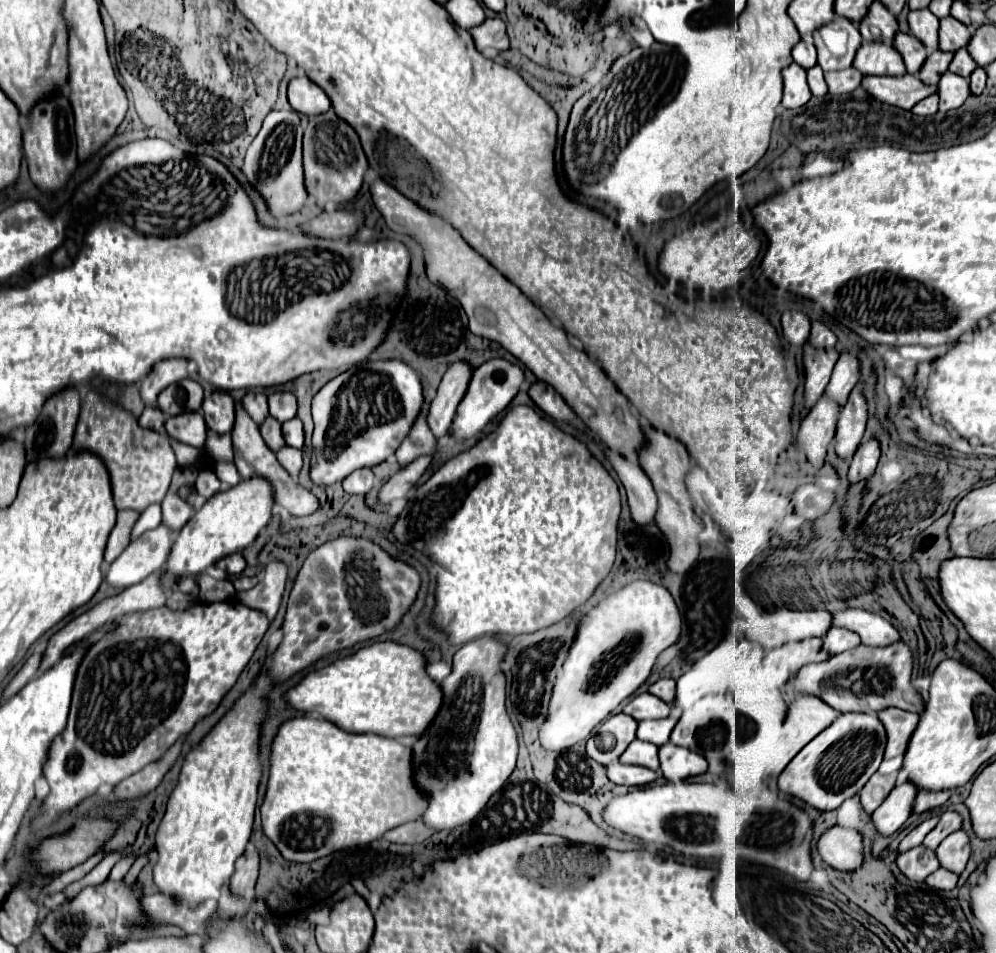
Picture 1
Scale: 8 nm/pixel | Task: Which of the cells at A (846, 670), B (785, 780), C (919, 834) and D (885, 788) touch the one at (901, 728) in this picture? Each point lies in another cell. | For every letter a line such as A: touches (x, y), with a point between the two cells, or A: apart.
A: touches (899, 708)
B: touches (887, 738)
C: apart
D: touches (886, 774)

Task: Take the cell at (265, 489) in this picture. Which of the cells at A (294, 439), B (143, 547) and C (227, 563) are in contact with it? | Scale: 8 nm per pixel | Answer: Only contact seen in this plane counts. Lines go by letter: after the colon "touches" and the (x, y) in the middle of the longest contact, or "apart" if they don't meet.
A: apart
B: touches (170, 549)
C: touches (226, 555)

